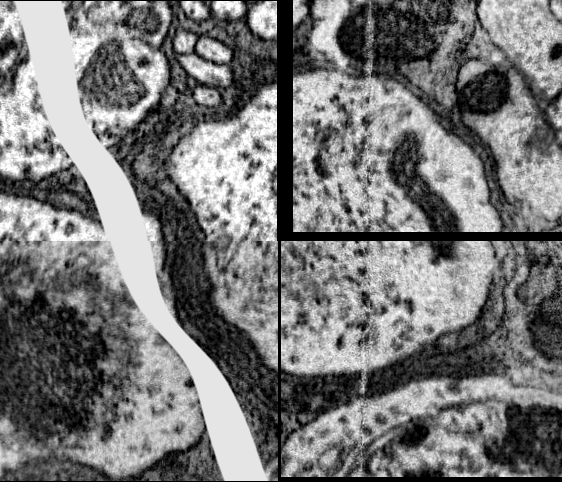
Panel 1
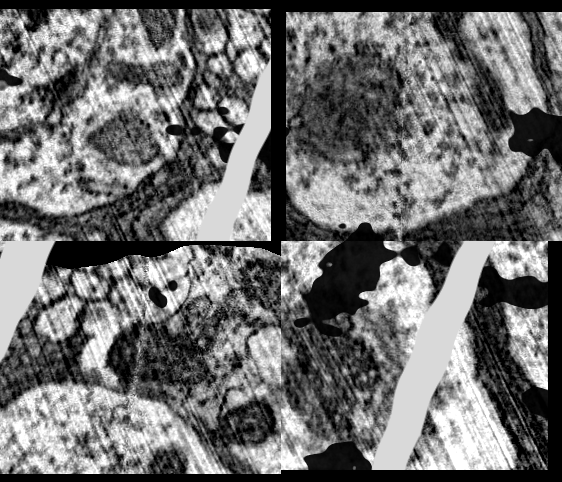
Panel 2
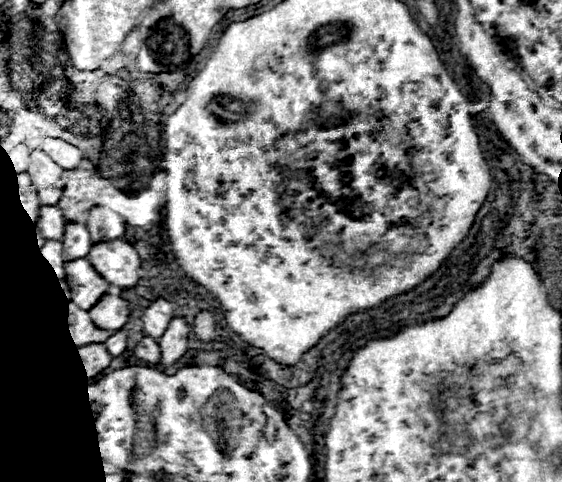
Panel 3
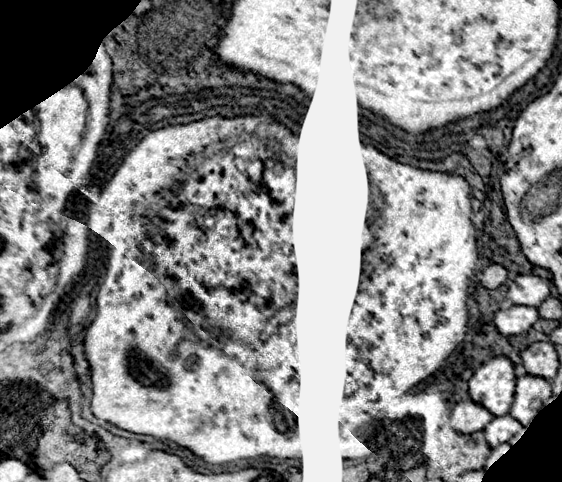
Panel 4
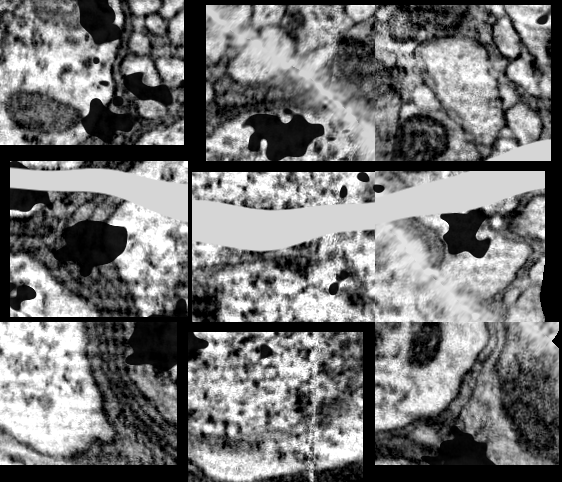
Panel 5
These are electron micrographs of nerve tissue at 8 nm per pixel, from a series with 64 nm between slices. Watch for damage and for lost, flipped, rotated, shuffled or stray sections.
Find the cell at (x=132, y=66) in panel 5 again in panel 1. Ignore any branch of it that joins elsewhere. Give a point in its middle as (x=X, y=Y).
(x=208, y=73)

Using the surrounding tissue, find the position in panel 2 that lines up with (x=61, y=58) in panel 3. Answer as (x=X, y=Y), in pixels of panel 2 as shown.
(x=269, y=318)

